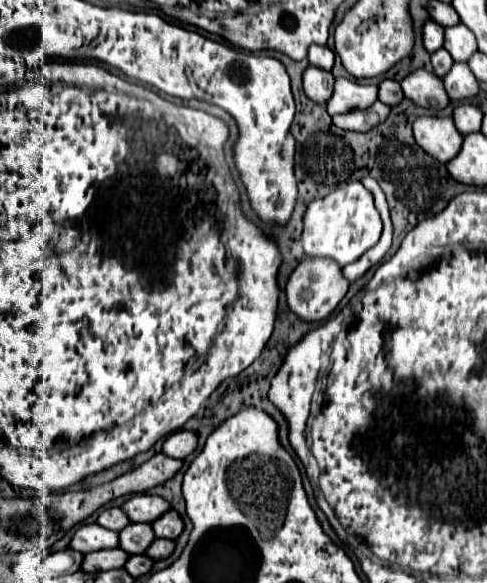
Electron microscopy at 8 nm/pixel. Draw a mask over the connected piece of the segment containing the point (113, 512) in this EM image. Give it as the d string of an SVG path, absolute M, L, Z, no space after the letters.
M110 507L110 509L104 509L98 517L98 523L110 531L122 531L126 525L130 525L130 519L128 515L118 509L118 507Z

